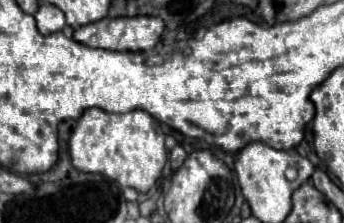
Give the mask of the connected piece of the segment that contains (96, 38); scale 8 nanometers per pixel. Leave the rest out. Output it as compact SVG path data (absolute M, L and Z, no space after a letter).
M121 16L103 18L99 22L81 26L73 38L91 48L103 48L113 52L141 52L149 50L160 41L165 24L155 16Z

